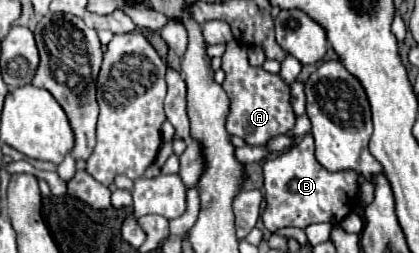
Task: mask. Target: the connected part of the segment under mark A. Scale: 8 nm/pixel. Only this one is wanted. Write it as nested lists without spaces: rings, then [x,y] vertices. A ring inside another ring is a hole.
[[[238,41],[228,43],[228,49],[222,57],[222,69],[226,71],[222,85],[230,99],[230,113],[226,117],[226,131],[230,135],[242,137],[248,145],[264,145],[272,137],[284,135],[288,129],[292,129],[296,117],[292,115],[288,85],[280,79],[280,75],[272,75],[264,69],[252,69],[246,47],[242,47]]]

